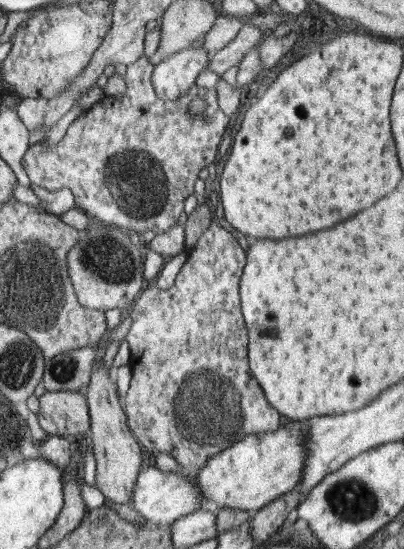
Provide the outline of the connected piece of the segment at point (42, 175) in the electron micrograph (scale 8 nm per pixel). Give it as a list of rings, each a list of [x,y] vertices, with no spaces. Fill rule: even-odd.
[[[142,56],[136,62],[127,66],[126,75],[123,77],[126,83],[126,91],[122,95],[110,96],[105,95],[102,100],[90,107],[90,112],[82,113],[76,120],[70,124],[68,130],[62,141],[54,144],[48,143],[36,143],[30,144],[24,158],[22,165],[26,169],[26,174],[32,184],[37,184],[46,190],[55,191],[60,188],[70,188],[75,198],[75,206],[78,210],[82,210],[84,214],[87,214],[93,221],[101,222],[104,225],[116,225],[125,231],[136,231],[139,234],[144,233],[146,230],[152,230],[156,234],[162,233],[172,225],[176,225],[178,218],[182,211],[184,211],[184,199],[194,194],[194,185],[196,179],[199,178],[198,174],[202,168],[207,167],[210,163],[216,162],[219,158],[218,145],[226,132],[226,128],[231,125],[229,117],[218,107],[218,97],[216,89],[204,88],[197,85],[192,85],[186,94],[178,97],[177,99],[164,100],[159,98],[154,90],[154,84],[152,84],[152,73],[154,72],[154,64],[151,64],[148,57]],[[194,100],[204,100],[206,102],[206,109],[203,113],[191,114],[190,102]]]

